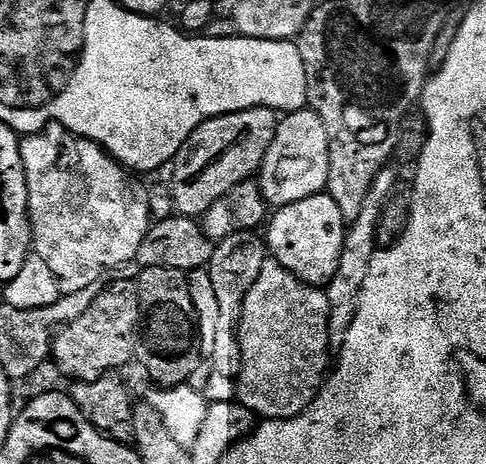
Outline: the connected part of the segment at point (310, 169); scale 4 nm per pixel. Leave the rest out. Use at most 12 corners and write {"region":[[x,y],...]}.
{"region":[[310,110],[286,113],[257,173],[268,205],[318,196],[329,134]]}

